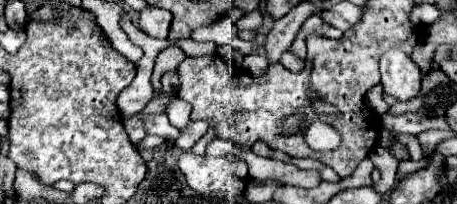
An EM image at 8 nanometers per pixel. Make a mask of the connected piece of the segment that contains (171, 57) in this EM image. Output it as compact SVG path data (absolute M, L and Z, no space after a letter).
M169 47L169 49L163 49L155 59L155 65L151 82L154 88L154 97L157 96L162 89L160 78L165 71L171 71L171 69L177 69L177 65L183 61L181 57L181 49L177 47Z

